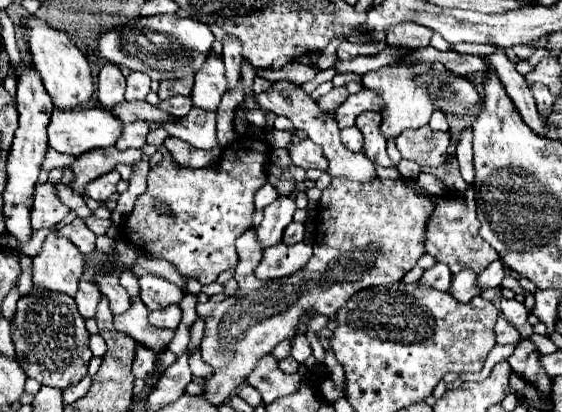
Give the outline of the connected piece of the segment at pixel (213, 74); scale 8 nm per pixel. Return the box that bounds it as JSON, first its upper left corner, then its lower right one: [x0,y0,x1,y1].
[191,51,227,111]

